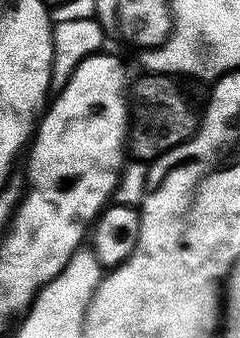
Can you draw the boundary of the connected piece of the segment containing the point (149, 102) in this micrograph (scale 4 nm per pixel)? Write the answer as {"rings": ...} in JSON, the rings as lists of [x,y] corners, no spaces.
{"rings":[[[141,74],[131,84],[131,119],[127,137],[130,157],[152,162],[175,145],[189,140],[196,132],[199,112],[193,109],[189,96],[169,74]]]}

